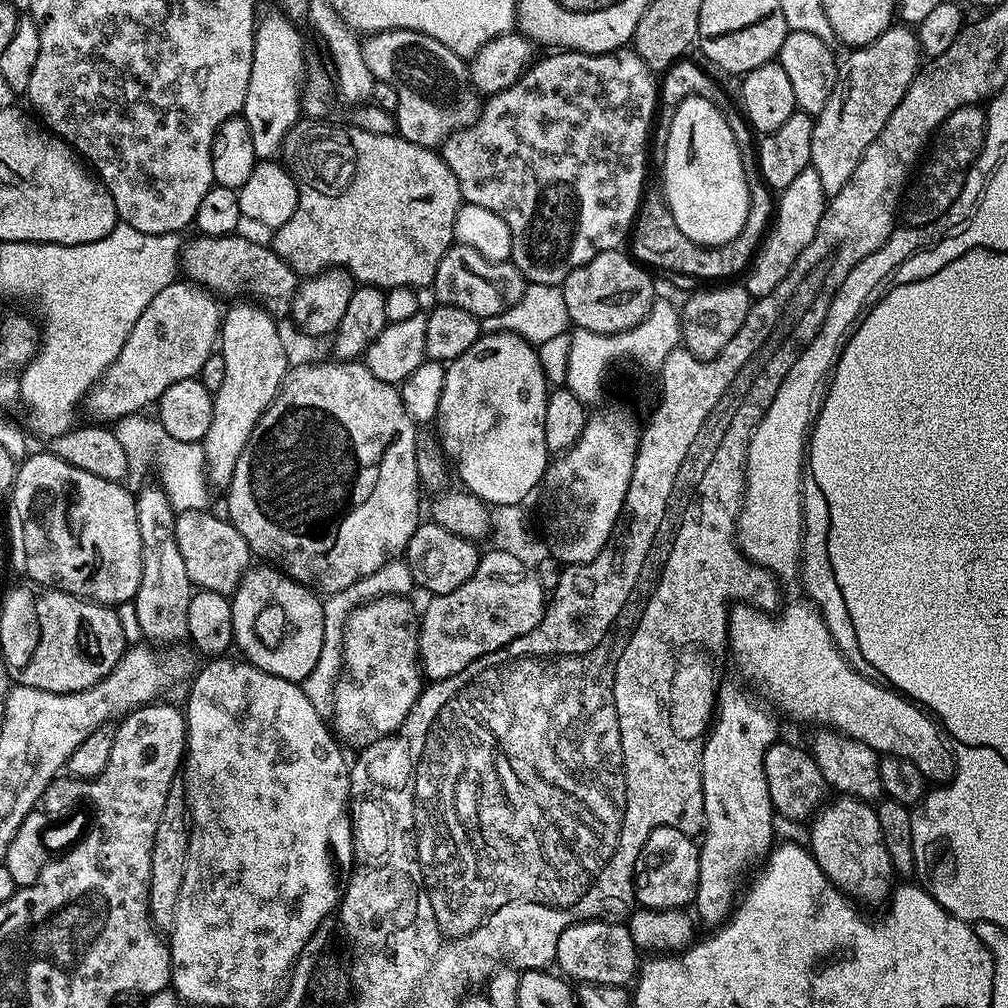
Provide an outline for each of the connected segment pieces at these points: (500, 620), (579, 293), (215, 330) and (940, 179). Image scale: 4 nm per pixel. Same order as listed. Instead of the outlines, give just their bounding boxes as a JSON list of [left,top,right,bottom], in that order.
[[419,548,546,682],[562,250,658,336],[83,282,222,422],[900,105,987,227]]

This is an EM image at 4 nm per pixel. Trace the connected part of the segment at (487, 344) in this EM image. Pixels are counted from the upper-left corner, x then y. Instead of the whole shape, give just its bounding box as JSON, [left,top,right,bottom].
[434,332,550,506]

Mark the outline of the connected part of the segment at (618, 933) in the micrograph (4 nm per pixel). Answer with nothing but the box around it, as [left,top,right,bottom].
[554,918,638,986]

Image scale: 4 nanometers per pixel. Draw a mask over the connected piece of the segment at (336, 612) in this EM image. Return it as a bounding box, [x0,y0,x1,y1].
[302,560,414,714]

